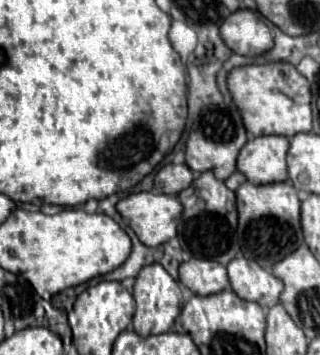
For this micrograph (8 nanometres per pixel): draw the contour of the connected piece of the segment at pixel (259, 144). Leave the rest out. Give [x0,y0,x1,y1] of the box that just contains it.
[237,136,287,184]

